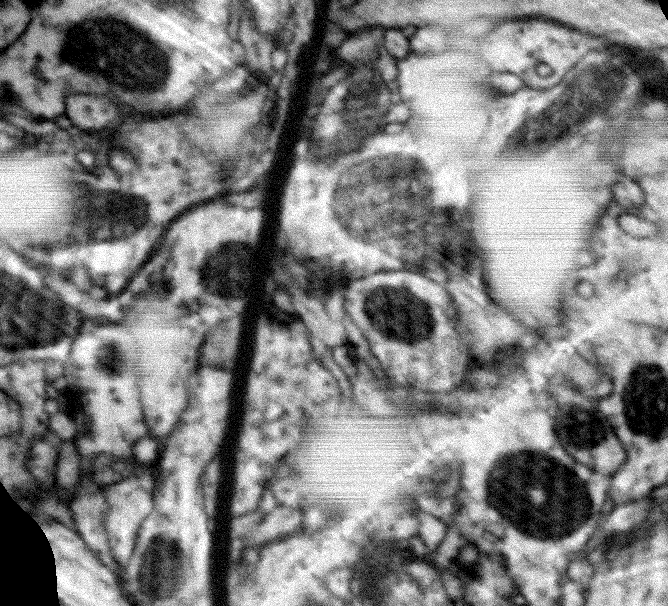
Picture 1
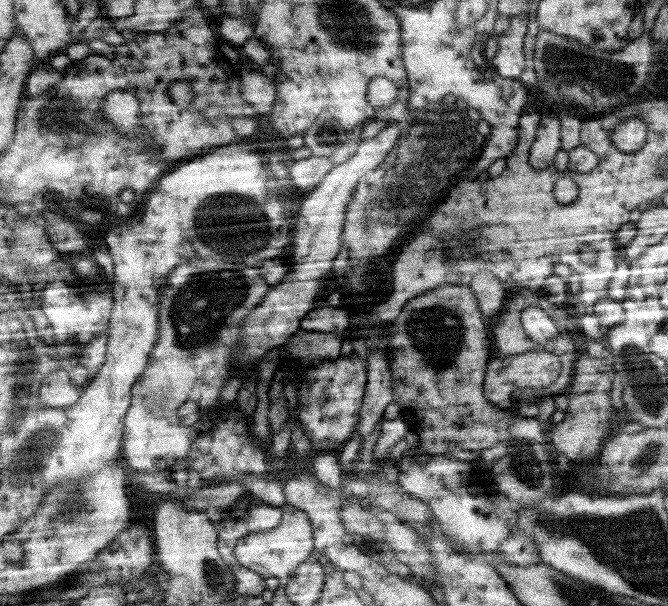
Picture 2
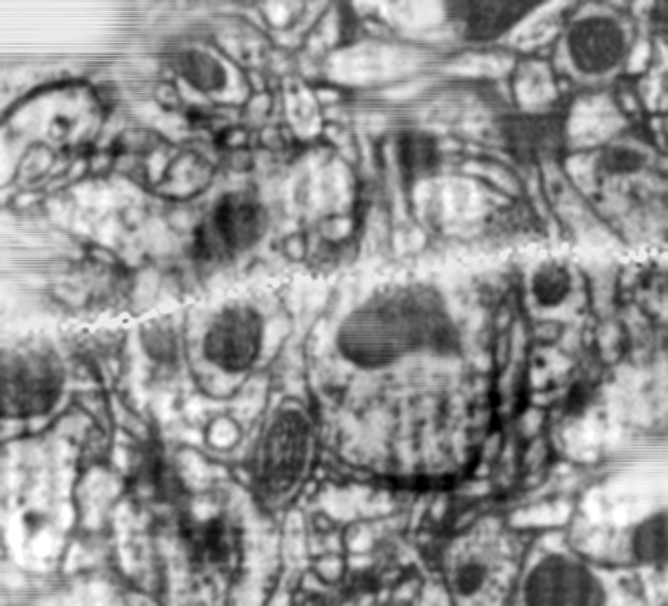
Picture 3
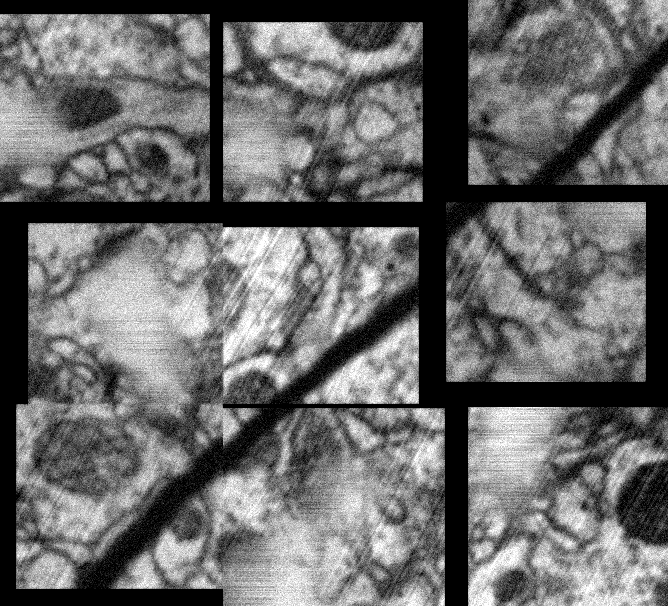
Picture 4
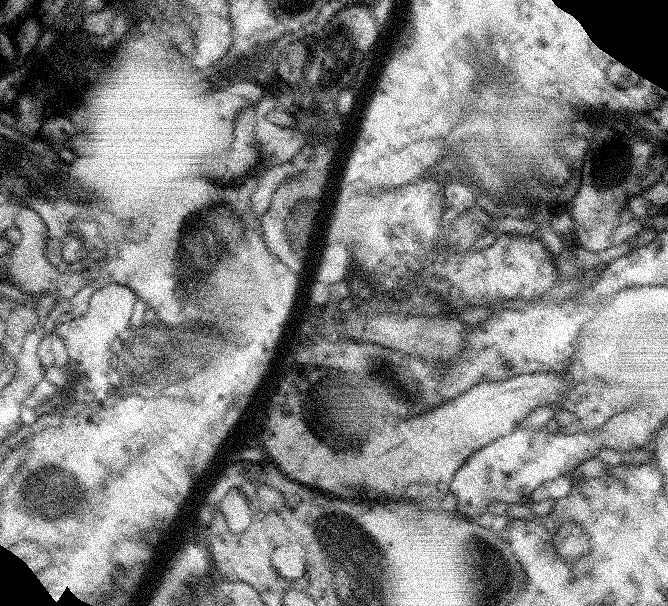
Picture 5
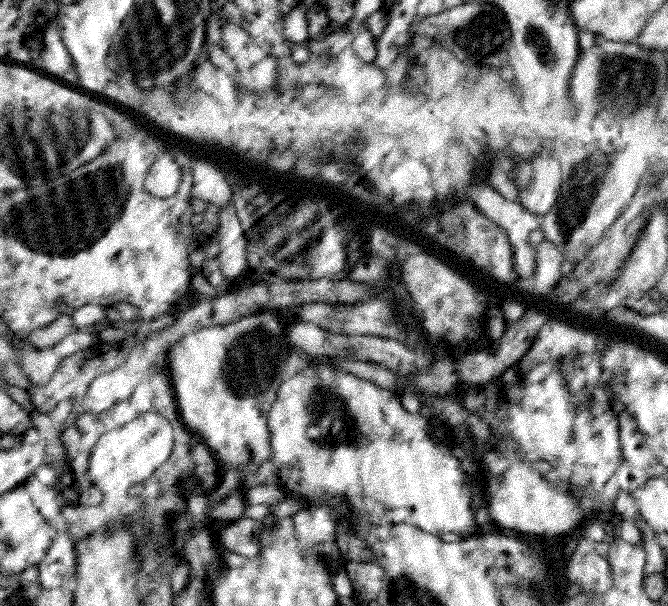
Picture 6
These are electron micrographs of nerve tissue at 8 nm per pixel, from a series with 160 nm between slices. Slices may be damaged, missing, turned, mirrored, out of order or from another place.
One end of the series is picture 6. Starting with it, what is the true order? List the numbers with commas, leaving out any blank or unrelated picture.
6, 2, 5, 1, 4, 3

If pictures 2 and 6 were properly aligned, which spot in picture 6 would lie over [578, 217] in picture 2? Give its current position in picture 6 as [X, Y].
[288, 64]

